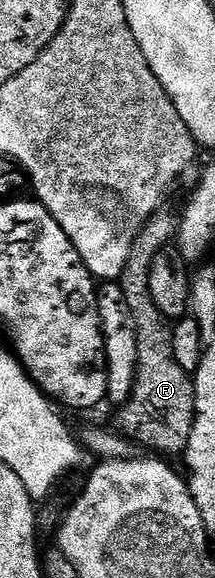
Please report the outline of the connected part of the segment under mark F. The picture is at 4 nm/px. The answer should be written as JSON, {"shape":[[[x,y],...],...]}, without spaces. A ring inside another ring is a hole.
{"shape":[[[160,211],[147,220],[147,226],[139,232],[129,251],[125,271],[117,279],[117,284],[125,291],[125,300],[129,302],[129,307],[133,311],[135,330],[137,331],[135,386],[131,392],[131,398],[118,410],[119,425],[117,424],[117,429],[128,441],[136,446],[144,445],[147,448],[144,450],[150,451],[152,454],[179,453],[179,455],[183,455],[186,454],[189,435],[193,431],[193,423],[195,422],[195,383],[192,374],[186,373],[177,364],[177,358],[173,355],[172,322],[165,315],[161,315],[161,311],[157,311],[157,307],[153,303],[153,295],[149,295],[149,267],[153,267],[153,259],[157,259],[161,250],[168,248],[176,240],[176,234],[179,232],[180,222],[177,220],[176,214],[167,212]]]}

